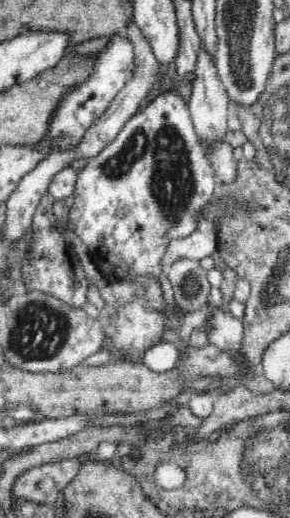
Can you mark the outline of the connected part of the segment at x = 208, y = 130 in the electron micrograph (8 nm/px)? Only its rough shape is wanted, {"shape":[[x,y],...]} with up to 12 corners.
{"shape":[[197,52],[189,111],[204,140],[228,132],[231,101],[215,59]]}

